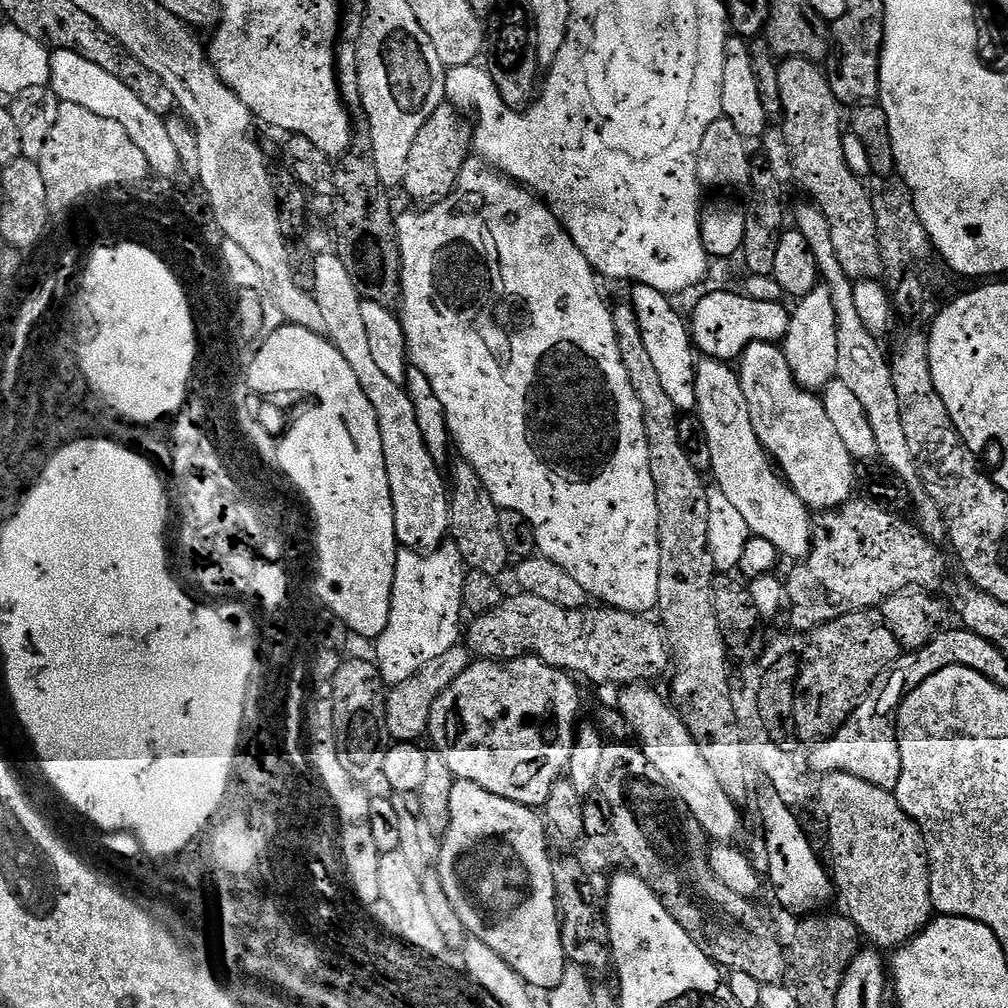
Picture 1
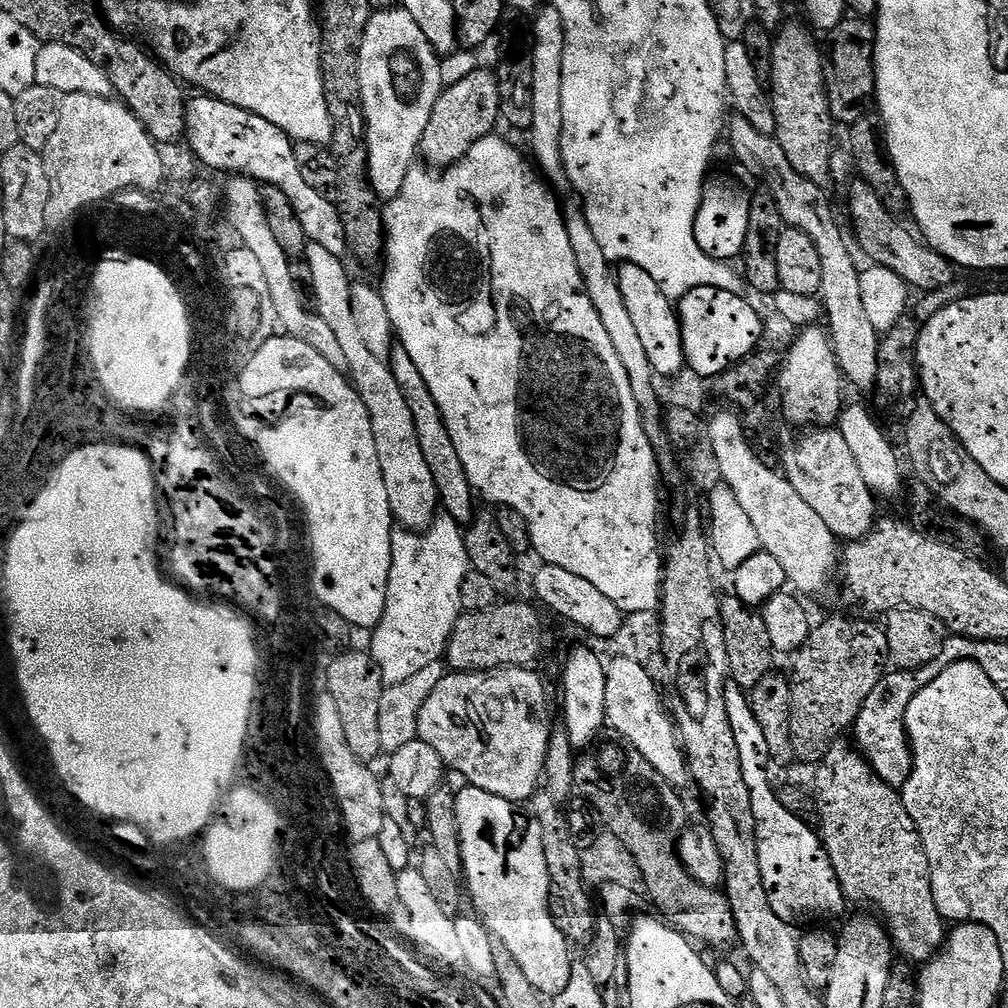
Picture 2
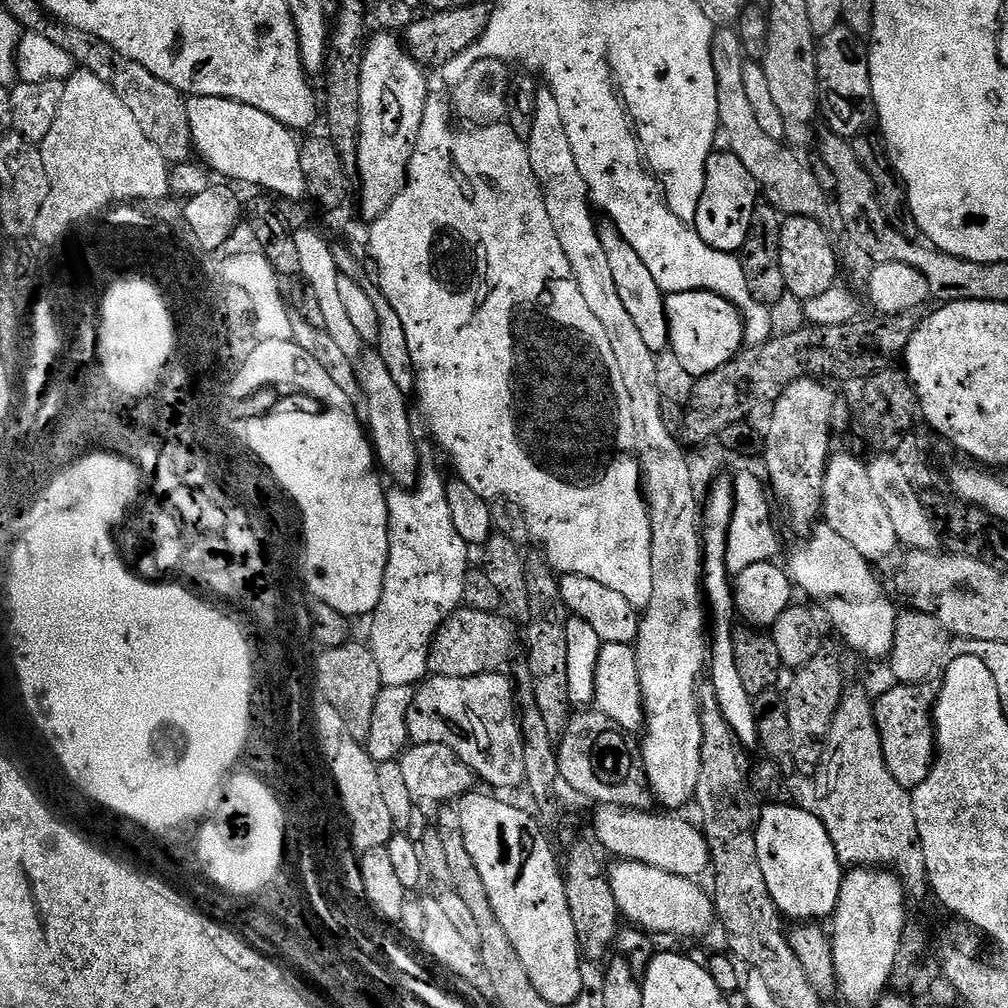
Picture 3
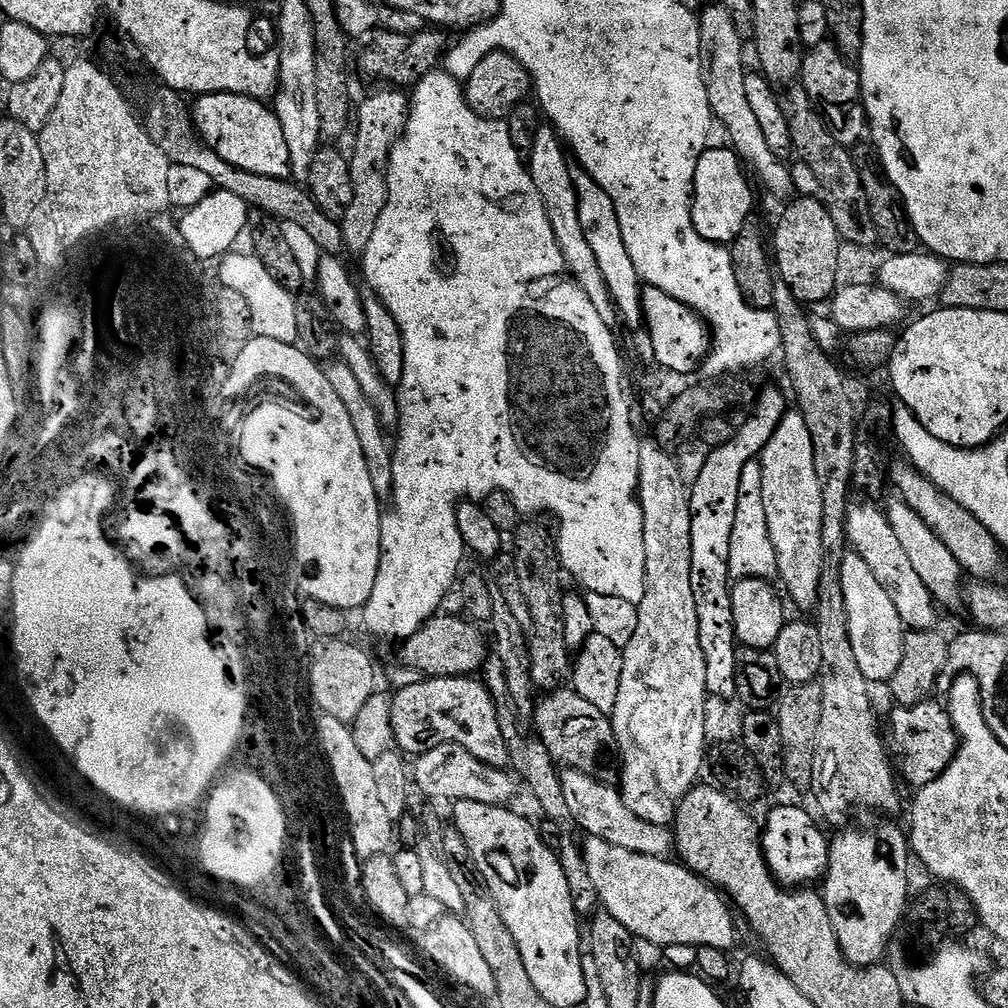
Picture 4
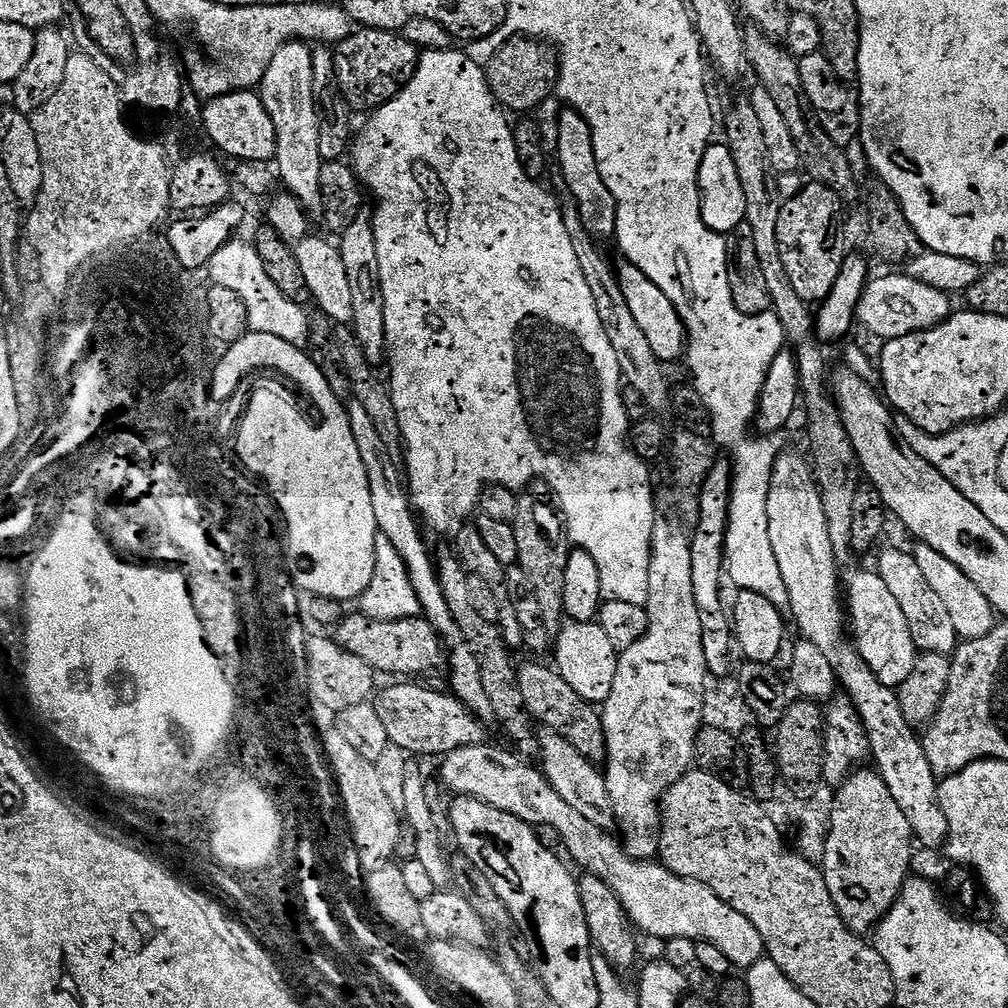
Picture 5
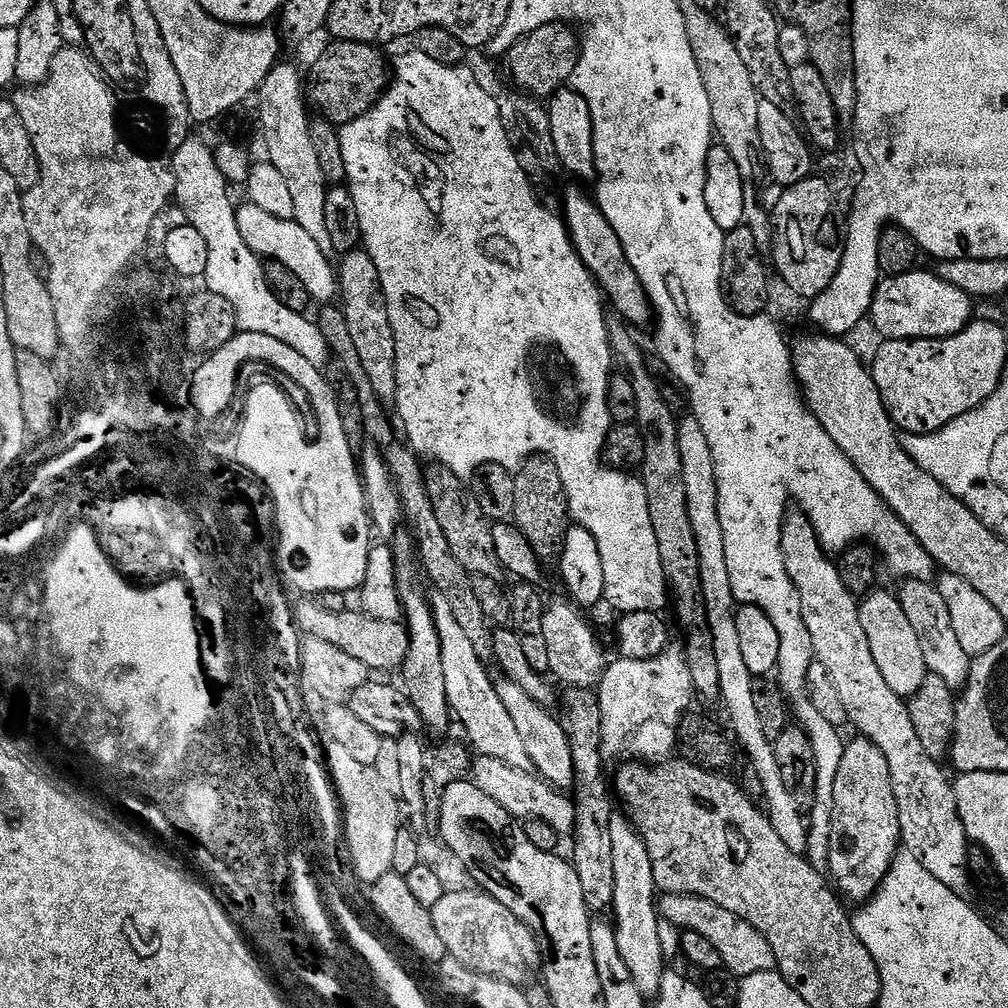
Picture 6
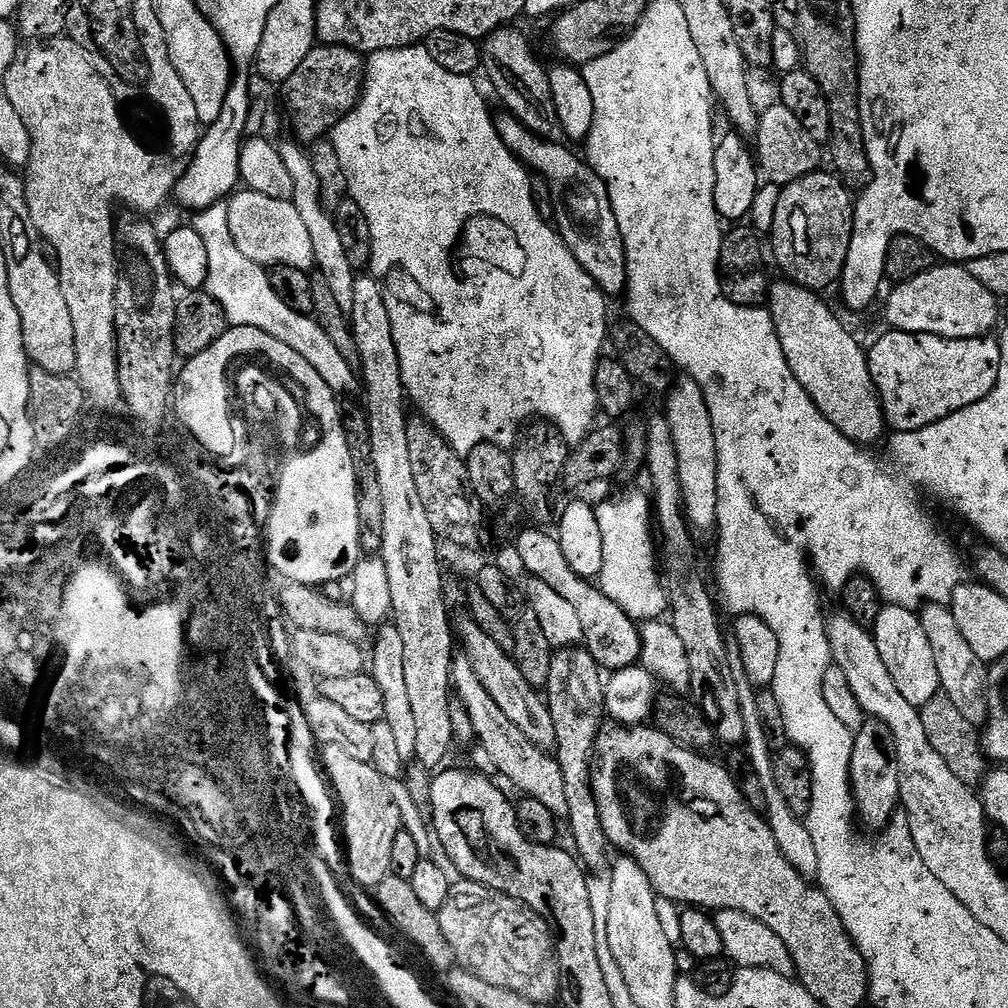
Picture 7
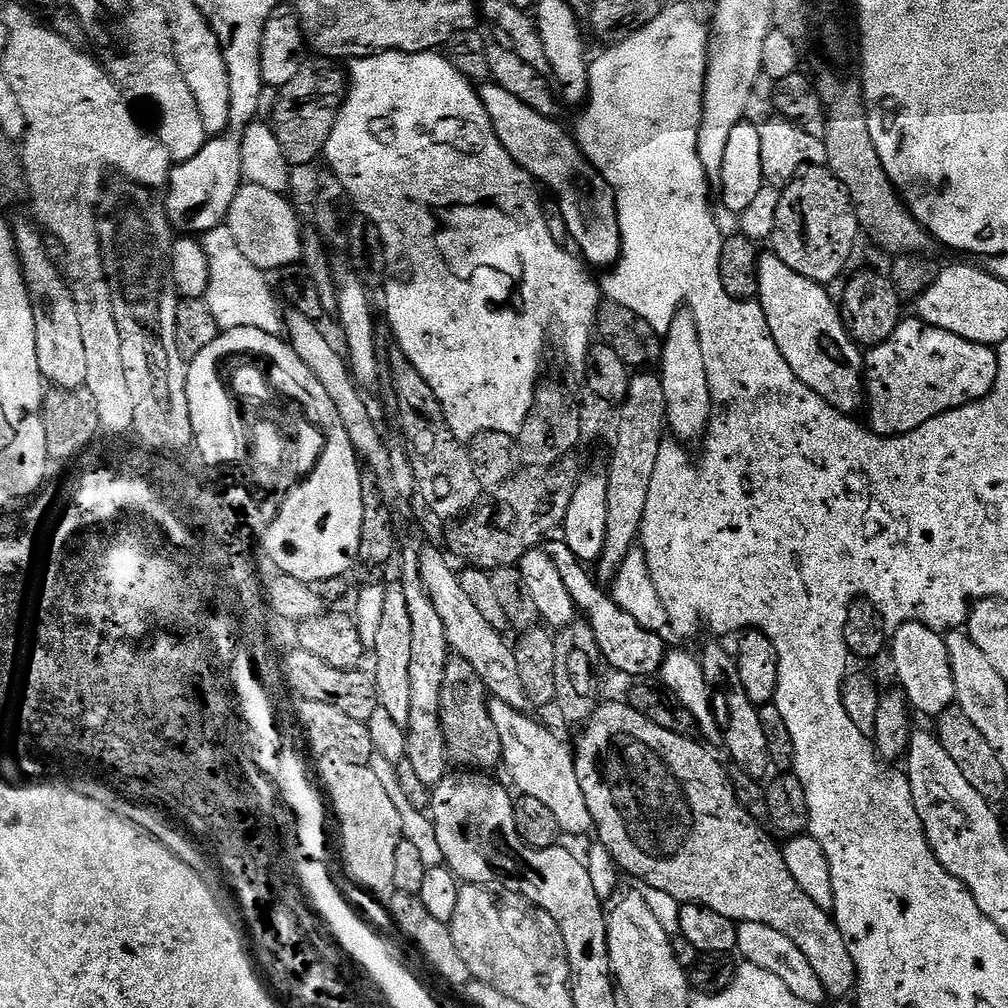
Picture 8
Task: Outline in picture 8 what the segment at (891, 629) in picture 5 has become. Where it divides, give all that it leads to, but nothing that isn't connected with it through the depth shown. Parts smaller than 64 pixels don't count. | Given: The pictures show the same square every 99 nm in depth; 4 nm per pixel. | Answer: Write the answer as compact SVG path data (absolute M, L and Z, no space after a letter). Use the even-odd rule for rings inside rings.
M901 624L891 633L890 656L891 652L892 668L900 679L899 687L917 713L925 712L932 718L939 718L947 708L956 704L950 654L946 650L944 636L937 629L927 628L924 624Z

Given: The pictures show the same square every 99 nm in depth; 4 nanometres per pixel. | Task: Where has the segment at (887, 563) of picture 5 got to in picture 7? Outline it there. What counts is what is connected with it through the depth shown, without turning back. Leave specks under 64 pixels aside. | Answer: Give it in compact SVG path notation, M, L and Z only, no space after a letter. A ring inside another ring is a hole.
M925 604L918 612L922 622L922 630L930 638L930 650L934 650L934 662L938 665L938 678L943 695L948 696L962 715L970 718L977 726L983 725L988 718L988 690L990 672L985 661L970 650L966 638L962 638L962 630L958 630L958 622L954 622L954 614L948 604Z

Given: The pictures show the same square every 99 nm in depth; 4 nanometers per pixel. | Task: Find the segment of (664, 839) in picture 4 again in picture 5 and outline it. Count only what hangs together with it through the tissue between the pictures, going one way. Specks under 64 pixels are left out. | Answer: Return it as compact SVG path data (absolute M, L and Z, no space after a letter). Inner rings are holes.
M544 730L539 733L539 737L538 764L550 786L554 786L558 795L572 809L578 810L578 814L582 814L586 822L594 822L594 826L605 830L615 829L616 815L614 806L610 806L610 790L606 790L603 771L593 761L578 754L578 750L574 750L574 746L570 746L570 742L566 742L566 738L562 738L557 732Z

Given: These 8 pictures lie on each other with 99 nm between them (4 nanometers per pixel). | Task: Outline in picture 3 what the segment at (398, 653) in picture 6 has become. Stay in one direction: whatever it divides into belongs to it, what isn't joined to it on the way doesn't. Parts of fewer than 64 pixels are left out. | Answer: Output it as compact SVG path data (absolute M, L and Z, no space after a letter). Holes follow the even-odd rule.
M461 606L438 631L430 649L430 672L432 676L446 678L474 678L503 669L503 664L516 648L513 625L496 612L480 612L476 608Z

